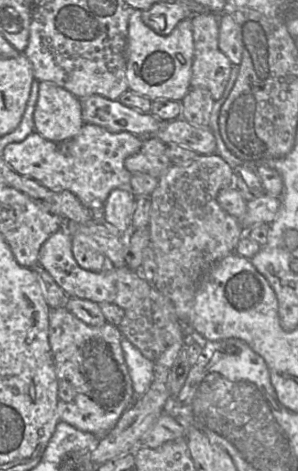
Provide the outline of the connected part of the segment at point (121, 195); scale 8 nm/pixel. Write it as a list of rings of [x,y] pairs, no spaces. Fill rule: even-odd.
[[[114,189],[103,204],[104,222],[114,226],[121,234],[132,226],[135,196],[129,189]]]

